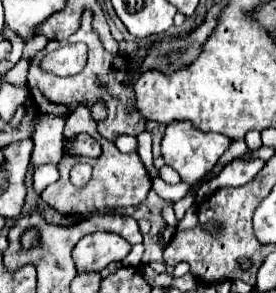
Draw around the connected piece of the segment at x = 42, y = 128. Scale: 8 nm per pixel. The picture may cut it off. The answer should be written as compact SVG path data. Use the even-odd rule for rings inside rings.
M41 116L37 122L37 130L33 134L35 150L31 156L31 172L35 172L41 164L57 164L61 160L61 140L63 140L65 118L57 116Z

